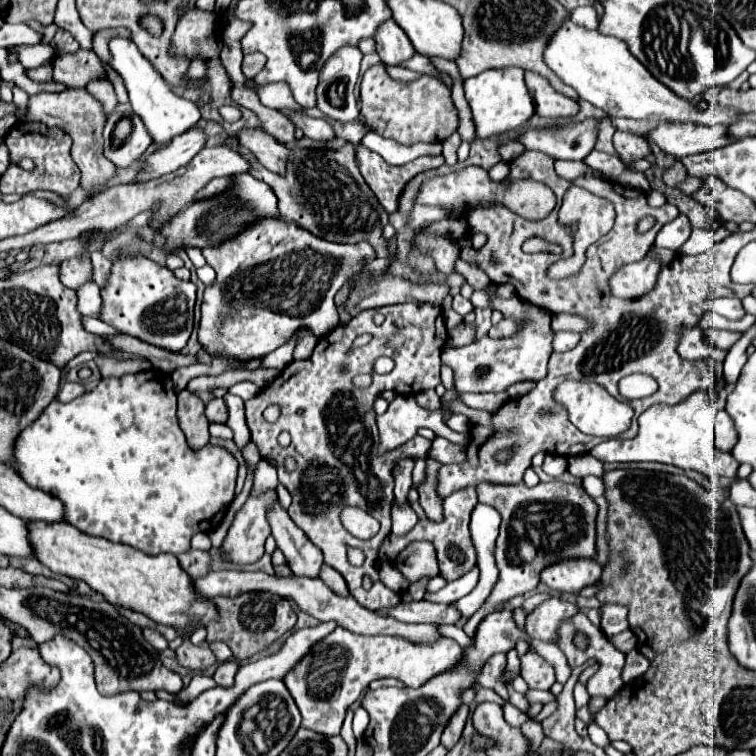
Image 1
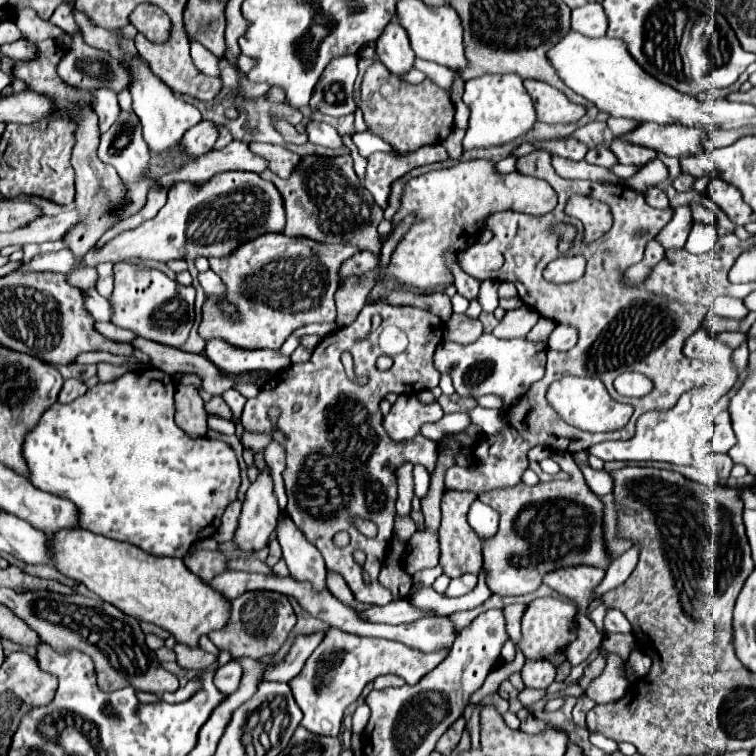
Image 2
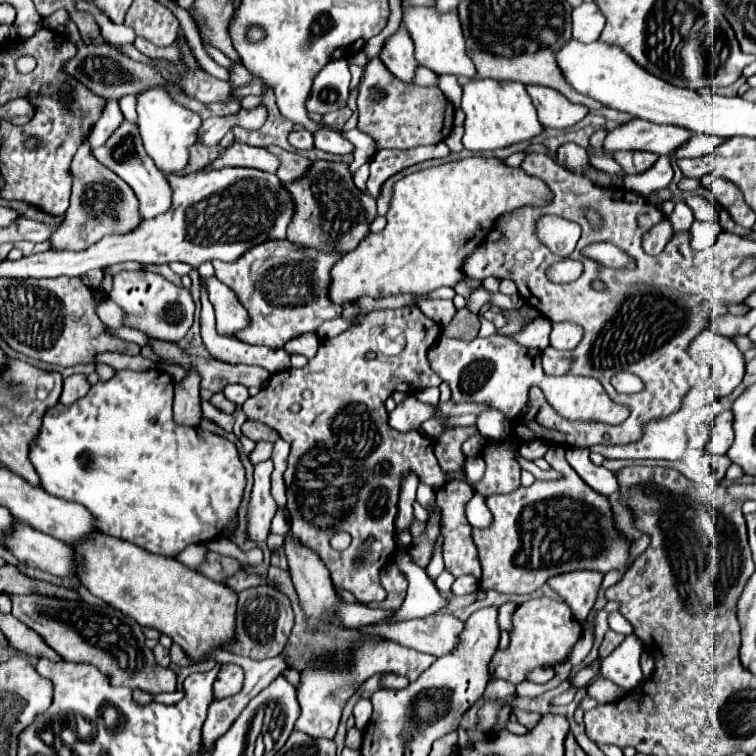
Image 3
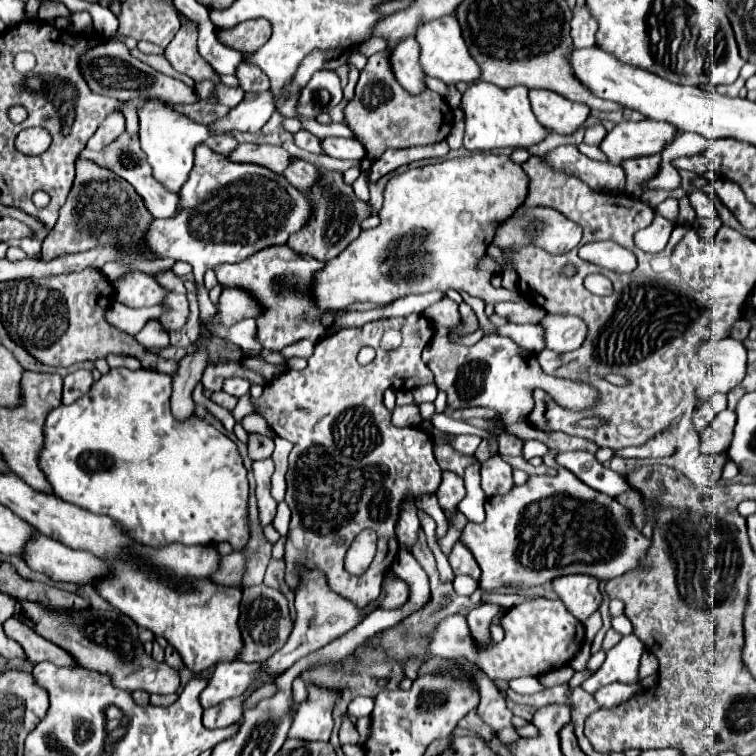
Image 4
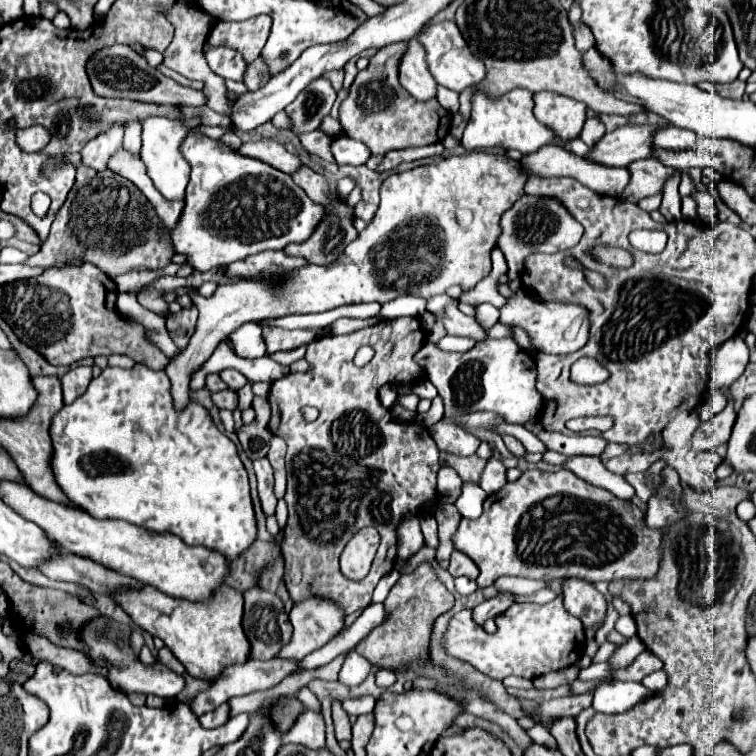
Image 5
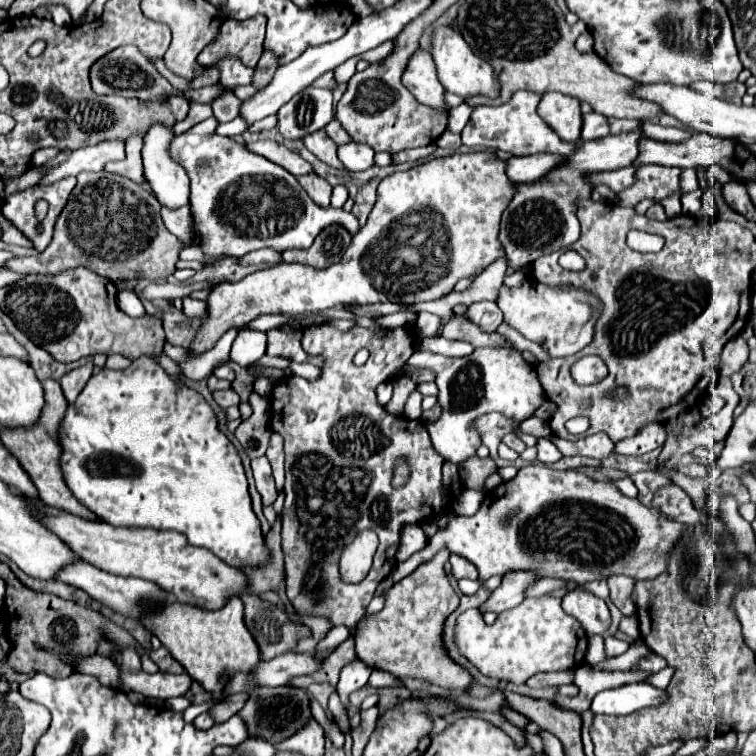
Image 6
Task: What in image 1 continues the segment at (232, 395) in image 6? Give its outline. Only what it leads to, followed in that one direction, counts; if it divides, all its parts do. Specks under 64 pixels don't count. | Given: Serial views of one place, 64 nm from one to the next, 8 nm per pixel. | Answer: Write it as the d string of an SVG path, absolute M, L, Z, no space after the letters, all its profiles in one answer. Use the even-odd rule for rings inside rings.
M212 398L206 404L206 418L210 422L226 422L228 420L228 408L222 398Z

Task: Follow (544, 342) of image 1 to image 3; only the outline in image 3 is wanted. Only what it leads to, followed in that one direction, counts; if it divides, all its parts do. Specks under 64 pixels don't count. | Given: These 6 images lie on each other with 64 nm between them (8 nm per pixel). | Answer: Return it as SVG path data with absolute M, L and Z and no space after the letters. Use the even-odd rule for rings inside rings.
M442 334L428 350L428 362L442 382L450 386L452 402L486 404L500 410L508 422L514 422L522 414L524 406L528 406L528 390L540 386L540 380L544 380L540 350L538 354L530 354L528 348L522 348L506 336L488 336L464 342Z

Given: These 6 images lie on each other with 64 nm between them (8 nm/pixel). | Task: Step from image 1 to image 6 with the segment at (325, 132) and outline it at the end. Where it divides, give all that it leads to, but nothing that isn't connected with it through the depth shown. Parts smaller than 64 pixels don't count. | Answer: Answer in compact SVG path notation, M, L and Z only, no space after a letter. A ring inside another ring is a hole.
M358 142L338 146L338 156L350 172L364 172L364 170L372 168L374 166L374 154L376 152L372 148L368 148L366 144L358 144Z

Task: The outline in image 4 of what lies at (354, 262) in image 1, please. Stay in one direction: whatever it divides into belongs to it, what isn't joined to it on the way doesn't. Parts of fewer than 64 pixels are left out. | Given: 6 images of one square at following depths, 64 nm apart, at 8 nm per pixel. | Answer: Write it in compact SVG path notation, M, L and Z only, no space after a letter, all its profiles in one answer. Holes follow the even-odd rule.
M280 246L264 248L256 252L256 256L250 256L248 260L242 260L238 264L220 264L216 266L216 278L222 286L242 286L250 294L256 294L260 304L264 304L266 308L264 314L256 320L260 342L266 350L280 352L284 346L294 344L298 340L316 342L318 338L322 338L322 334L326 334L326 328L318 322L320 310L306 310L312 306L312 302L308 302L310 298L306 298L312 282L312 272L322 266L324 262L312 260L310 256L300 256L288 246Z

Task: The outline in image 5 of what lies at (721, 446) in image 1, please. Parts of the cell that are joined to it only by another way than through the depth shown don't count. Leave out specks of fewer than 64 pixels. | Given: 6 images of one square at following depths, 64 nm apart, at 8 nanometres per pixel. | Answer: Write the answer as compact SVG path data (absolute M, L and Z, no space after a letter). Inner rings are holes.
M722 388L722 392L728 398L728 404L722 412L718 412L712 420L702 422L694 436L690 438L690 446L692 450L710 450L714 452L718 448L718 444L726 444L728 436L732 432L732 424L736 420L736 412L734 412L734 398L730 394L728 388Z

